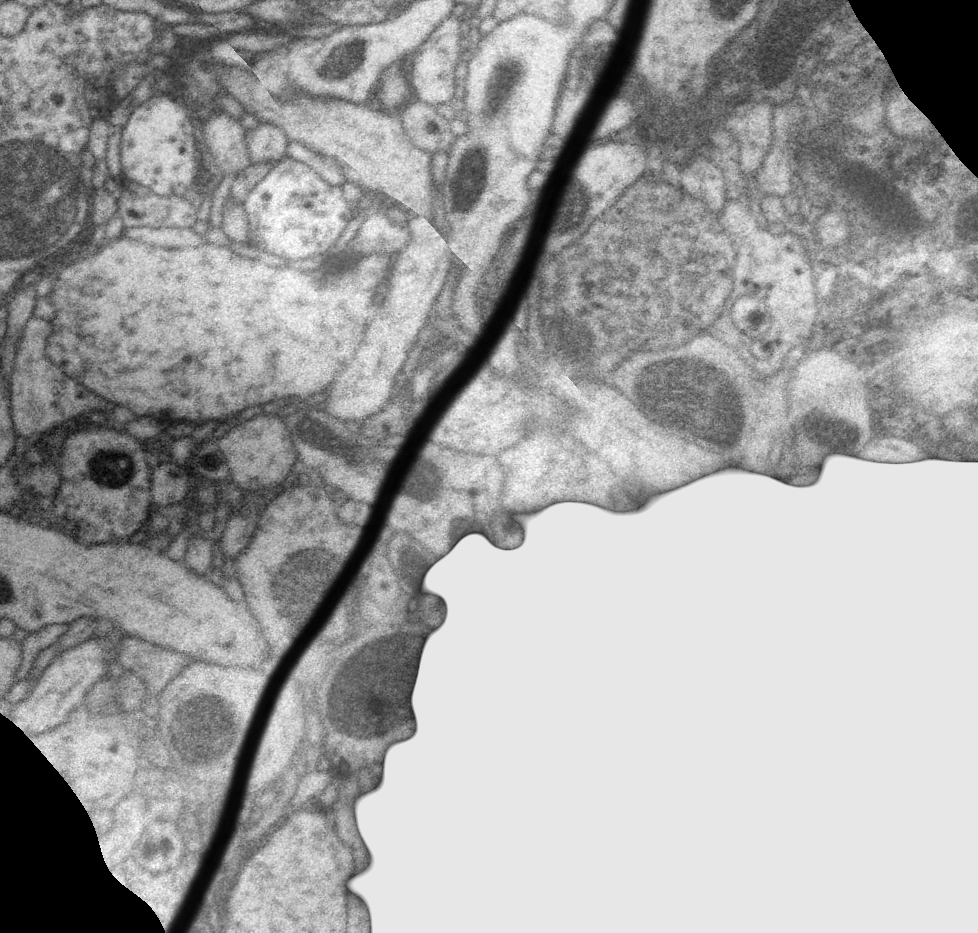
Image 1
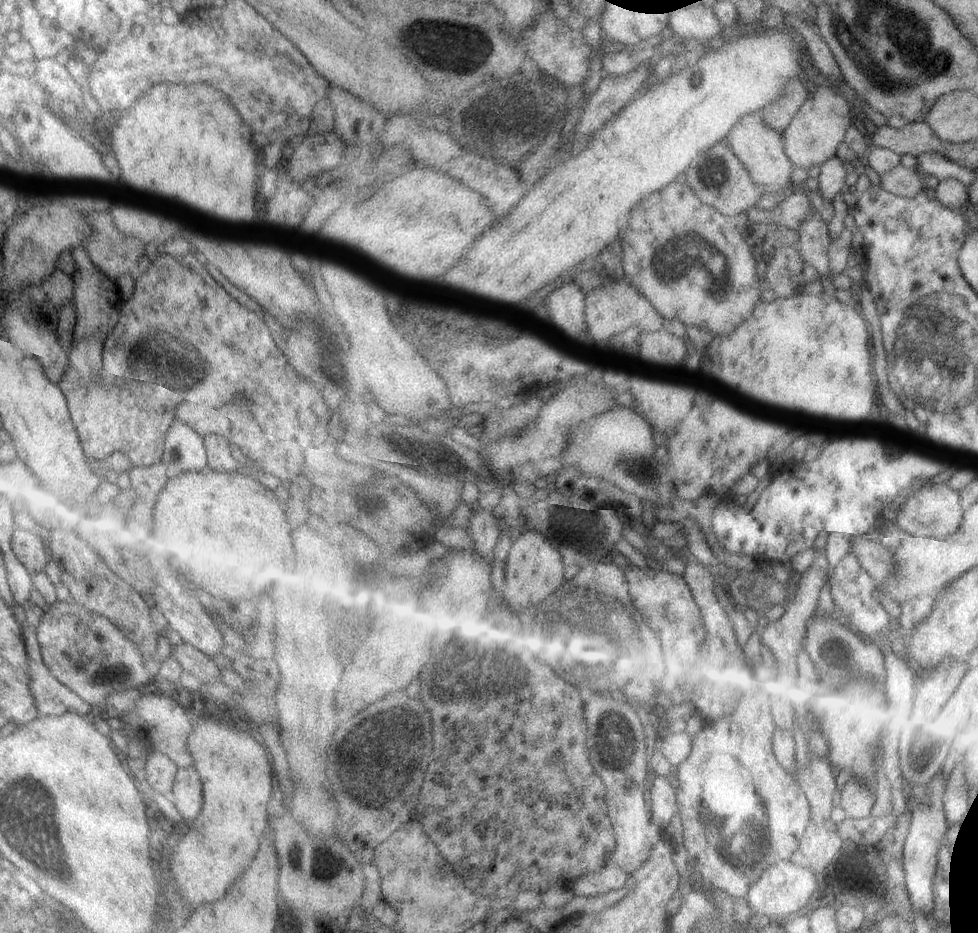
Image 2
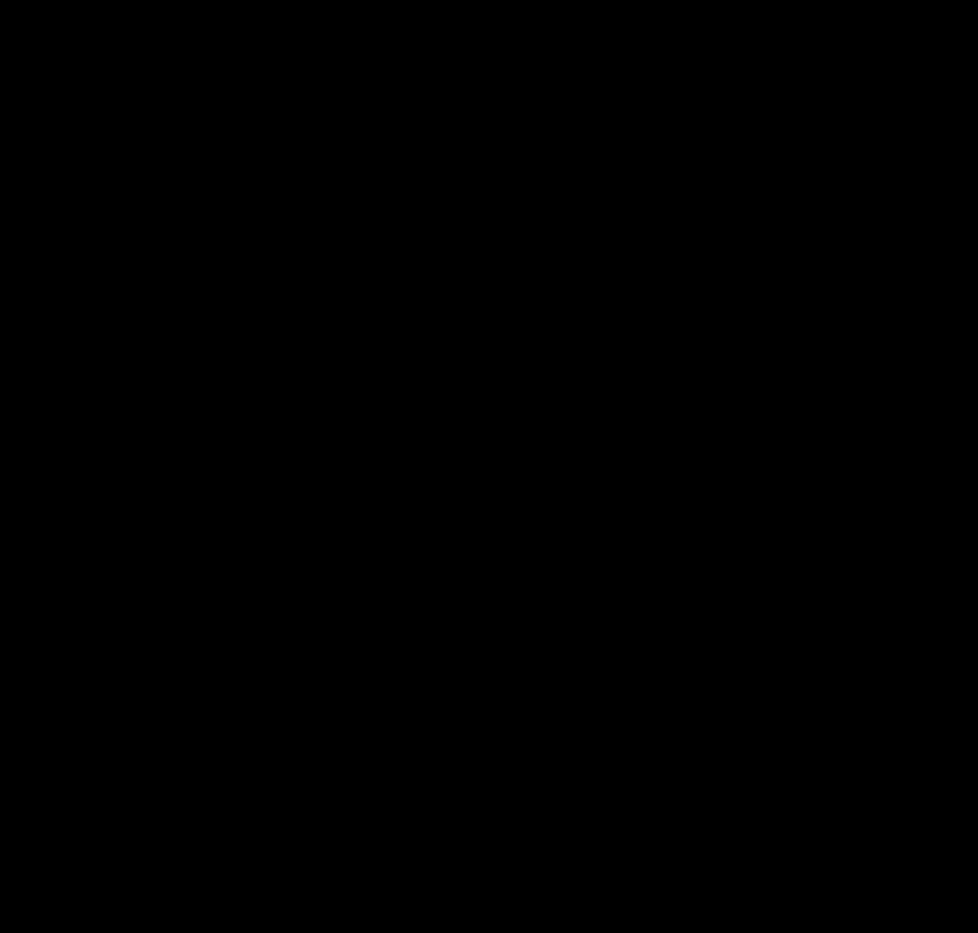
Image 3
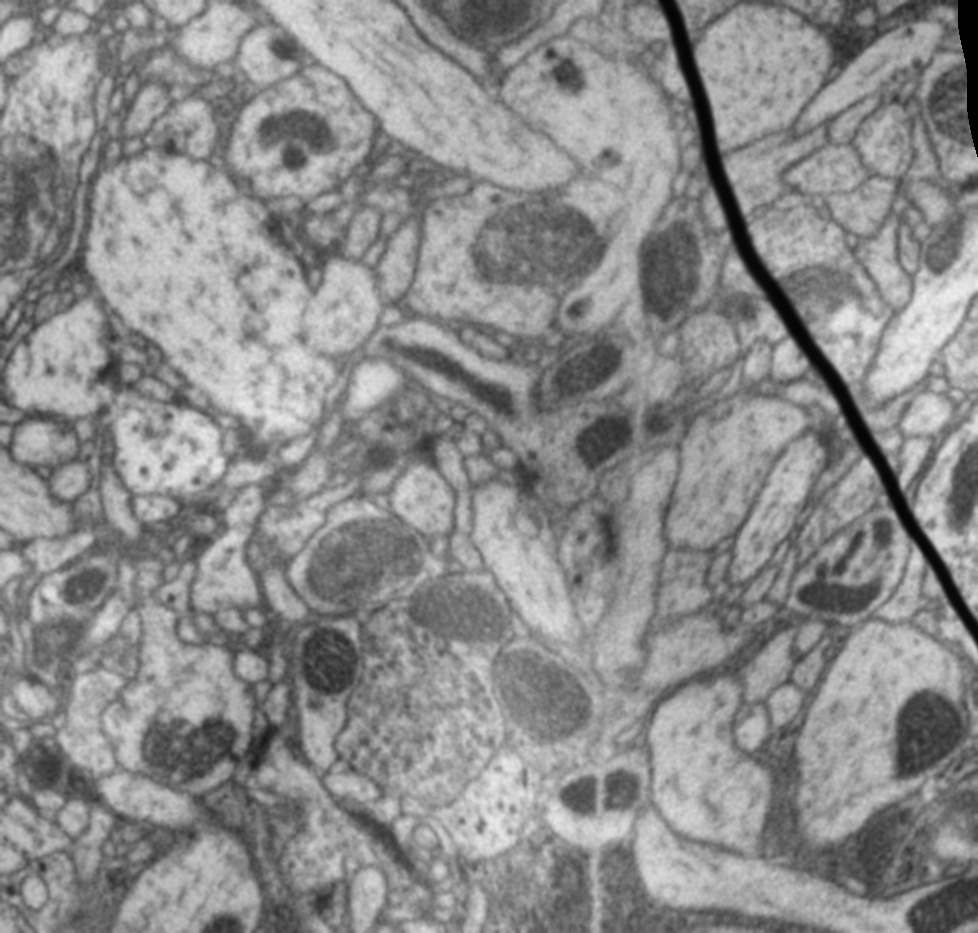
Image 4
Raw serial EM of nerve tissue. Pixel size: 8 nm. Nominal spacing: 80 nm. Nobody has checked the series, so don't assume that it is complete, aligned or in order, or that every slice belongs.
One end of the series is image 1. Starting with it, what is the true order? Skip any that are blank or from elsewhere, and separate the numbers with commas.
1, 4, 2

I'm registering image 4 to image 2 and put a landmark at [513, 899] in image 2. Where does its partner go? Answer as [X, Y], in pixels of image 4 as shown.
[421, 811]

